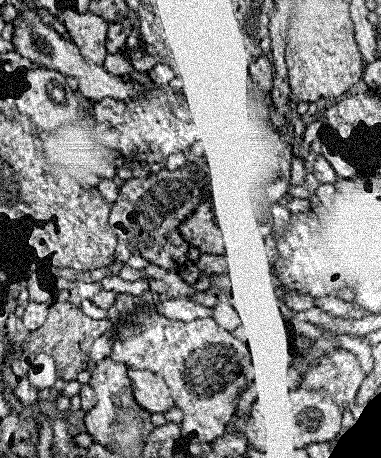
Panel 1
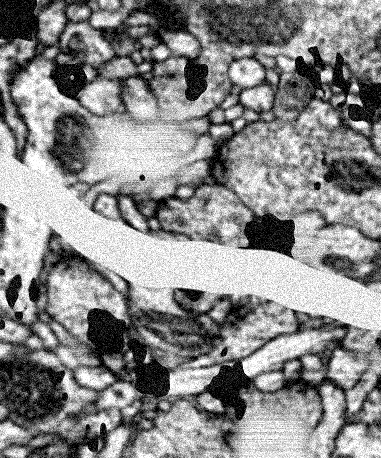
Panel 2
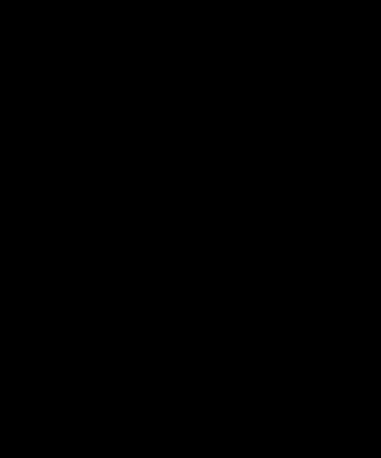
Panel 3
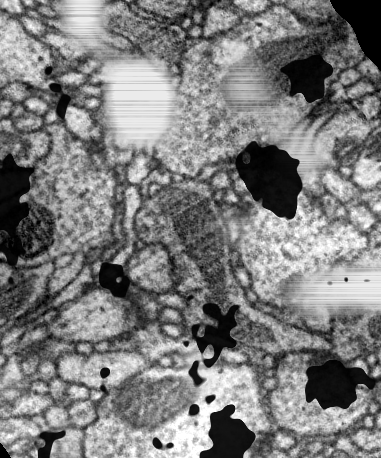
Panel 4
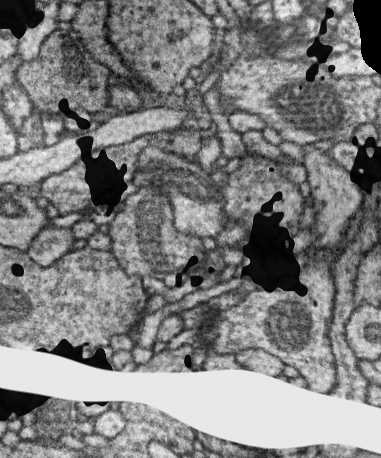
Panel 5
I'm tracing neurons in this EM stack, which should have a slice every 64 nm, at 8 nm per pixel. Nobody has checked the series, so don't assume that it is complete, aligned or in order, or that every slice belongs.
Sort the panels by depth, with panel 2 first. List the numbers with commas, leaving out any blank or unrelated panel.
2, 5, 1, 4

